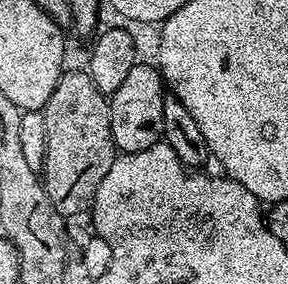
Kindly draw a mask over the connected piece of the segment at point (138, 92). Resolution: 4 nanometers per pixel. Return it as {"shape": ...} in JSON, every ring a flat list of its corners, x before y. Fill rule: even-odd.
{"shape":[[144,62,134,64,131,70,127,70,127,79,121,83,119,90,115,90,112,96,108,97,109,113,111,114,111,134,113,144,117,147,118,153,138,152,147,150,151,146,162,143,163,140,163,102,167,95,165,82,161,78,160,71]]}

